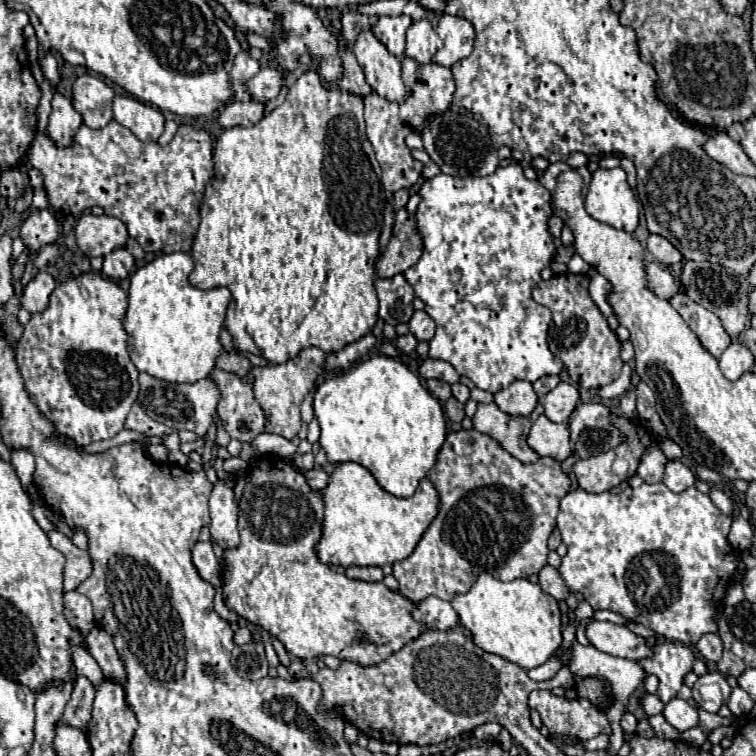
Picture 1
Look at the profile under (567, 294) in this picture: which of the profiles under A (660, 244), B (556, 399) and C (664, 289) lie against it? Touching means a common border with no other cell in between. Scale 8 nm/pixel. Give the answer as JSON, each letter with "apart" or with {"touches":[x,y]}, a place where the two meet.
{"A":"apart","B":{"touches":[572,382]},"C":"apart"}

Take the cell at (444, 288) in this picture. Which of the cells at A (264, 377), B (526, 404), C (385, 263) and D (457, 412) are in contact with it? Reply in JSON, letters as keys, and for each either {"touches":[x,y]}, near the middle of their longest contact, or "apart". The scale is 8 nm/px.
{"A":"apart","B":{"touches":[512,382]},"C":{"touches":[422,242]},"D":"apart"}

